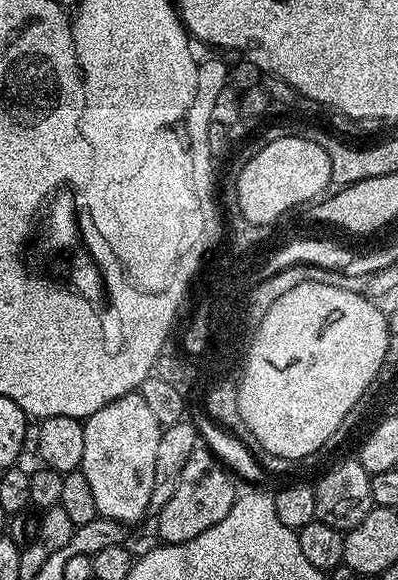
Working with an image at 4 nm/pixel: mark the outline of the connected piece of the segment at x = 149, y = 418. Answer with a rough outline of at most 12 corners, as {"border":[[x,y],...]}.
{"border":[[140,391],[84,421],[97,514],[149,512],[163,425]]}

